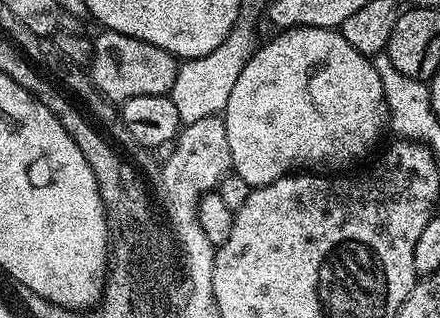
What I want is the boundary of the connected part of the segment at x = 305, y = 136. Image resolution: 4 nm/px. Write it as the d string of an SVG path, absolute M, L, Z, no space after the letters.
M302 25L297 26L296 29L286 29L280 35L274 39L270 45L265 45L256 50L255 56L250 59L243 67L243 71L239 75L239 83L235 83L233 88L233 94L231 99L227 99L227 107L224 111L225 126L227 127L227 147L231 151L231 159L233 164L231 166L232 172L238 173L243 180L246 181L246 186L256 187L259 185L266 185L267 183L275 183L275 179L280 177L288 177L291 173L296 173L298 171L341 171L344 165L349 165L352 161L357 161L360 157L365 157L373 149L373 144L381 137L381 132L386 132L387 126L389 124L389 112L387 111L387 103L383 99L383 83L379 83L379 71L375 71L372 60L365 57L359 51L355 51L355 47L351 47L351 43L347 43L347 39L343 39L343 35L337 29L320 29L319 27L303 27Z

